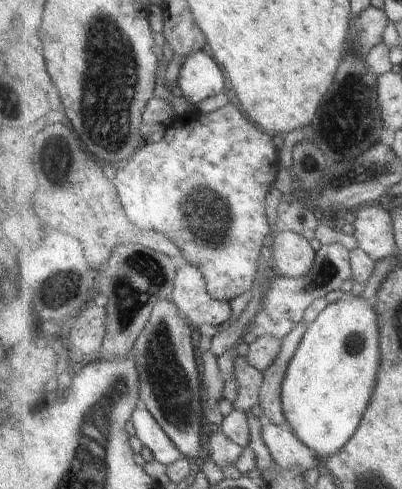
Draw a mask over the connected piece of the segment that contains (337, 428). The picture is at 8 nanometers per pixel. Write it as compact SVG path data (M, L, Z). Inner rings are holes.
M362 295L342 297L340 301L328 305L309 325L308 333L288 371L283 386L283 403L296 435L311 449L316 450L320 458L343 451L356 435L378 385L378 371L382 365L381 338L380 317L374 301L365 299Z

